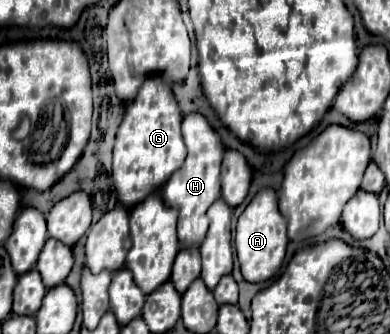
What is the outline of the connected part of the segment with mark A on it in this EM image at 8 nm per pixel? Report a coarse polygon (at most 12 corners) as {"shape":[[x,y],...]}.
{"shape":[[274,190],[246,206],[234,238],[246,282],[284,262],[288,222]]}

